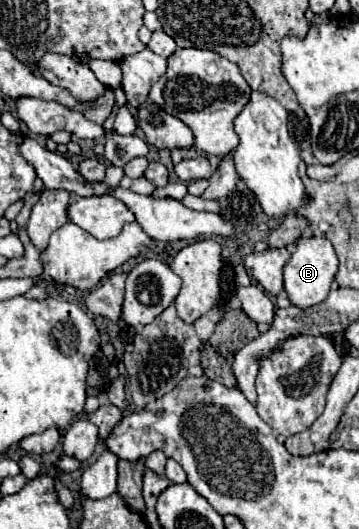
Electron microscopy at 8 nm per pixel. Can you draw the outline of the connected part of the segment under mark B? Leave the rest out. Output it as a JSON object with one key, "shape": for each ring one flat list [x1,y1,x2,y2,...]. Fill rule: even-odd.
{"shape":[[314,235,298,237,296,251,284,265,284,291,288,293,290,303,300,309,306,309,324,301,328,297,336,271,338,271,338,257,332,243,326,237,314,237]]}

